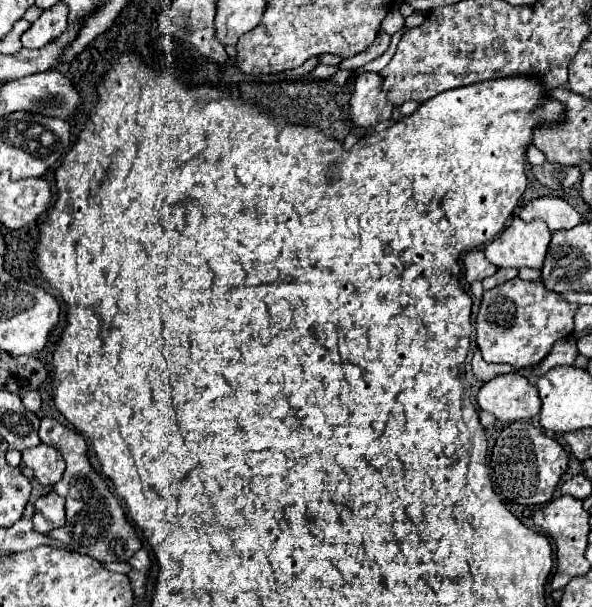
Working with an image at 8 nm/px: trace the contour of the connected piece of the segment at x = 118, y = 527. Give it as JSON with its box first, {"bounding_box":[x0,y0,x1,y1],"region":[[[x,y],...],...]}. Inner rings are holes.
{"bounding_box":[38,417,142,561],"region":[[[52,417],[40,419],[38,437],[42,443],[56,447],[66,461],[66,471],[62,479],[54,485],[54,491],[66,499],[66,525],[62,529],[54,529],[48,533],[48,537],[58,539],[66,543],[72,551],[80,555],[90,555],[98,561],[126,561],[136,553],[142,543],[134,531],[134,527],[128,523],[118,499],[110,493],[104,479],[92,471],[86,455],[86,441],[76,431],[60,425]]]}

